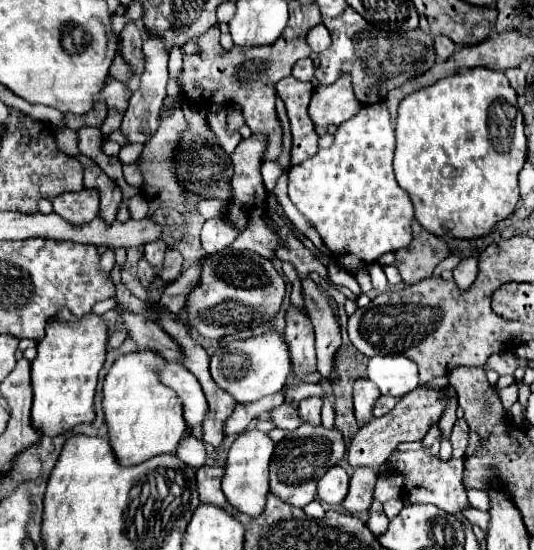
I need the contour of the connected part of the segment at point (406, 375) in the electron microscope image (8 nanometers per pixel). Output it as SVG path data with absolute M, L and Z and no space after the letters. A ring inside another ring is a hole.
M376 355L368 363L366 377L374 381L382 395L404 397L418 387L418 367L404 355Z

